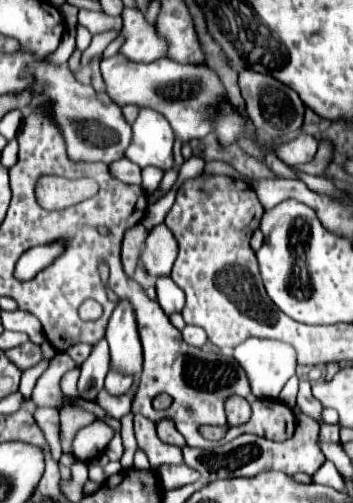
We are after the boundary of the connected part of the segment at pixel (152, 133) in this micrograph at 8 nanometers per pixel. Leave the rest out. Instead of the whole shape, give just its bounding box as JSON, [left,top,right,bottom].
[124,108,174,170]

